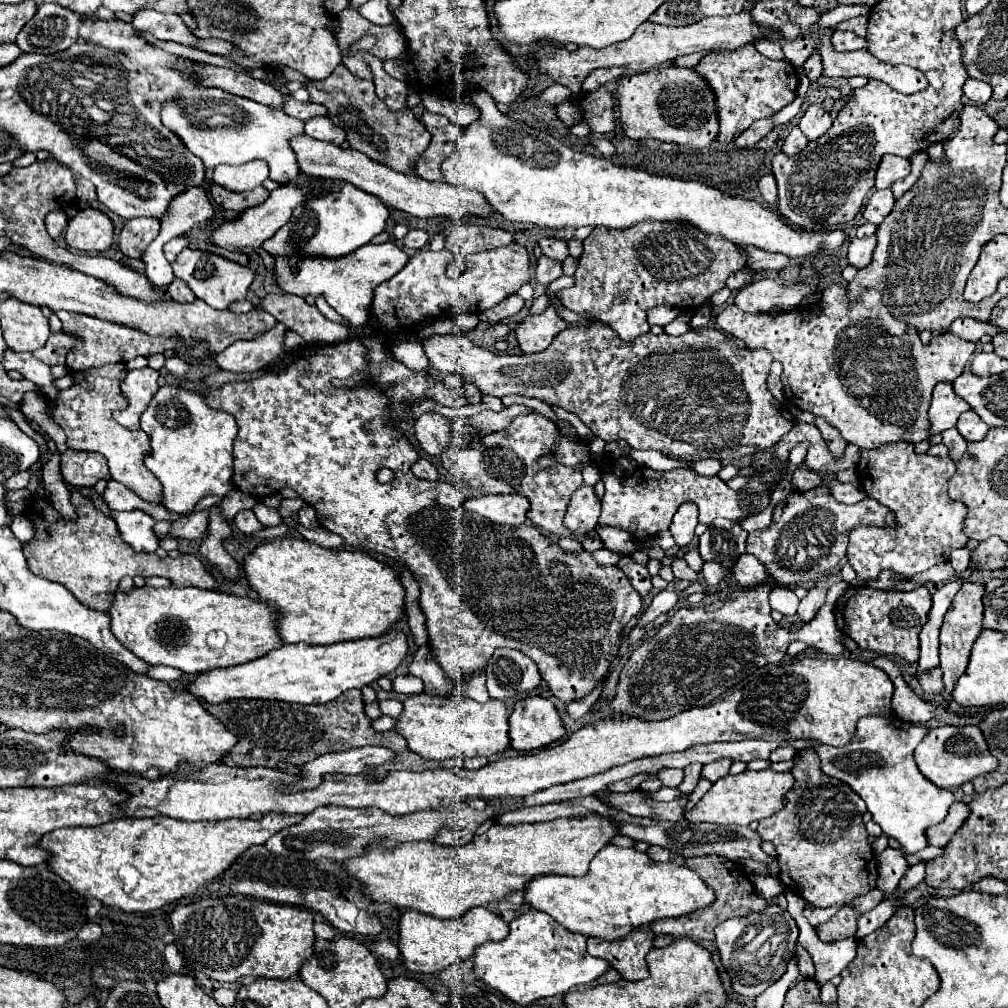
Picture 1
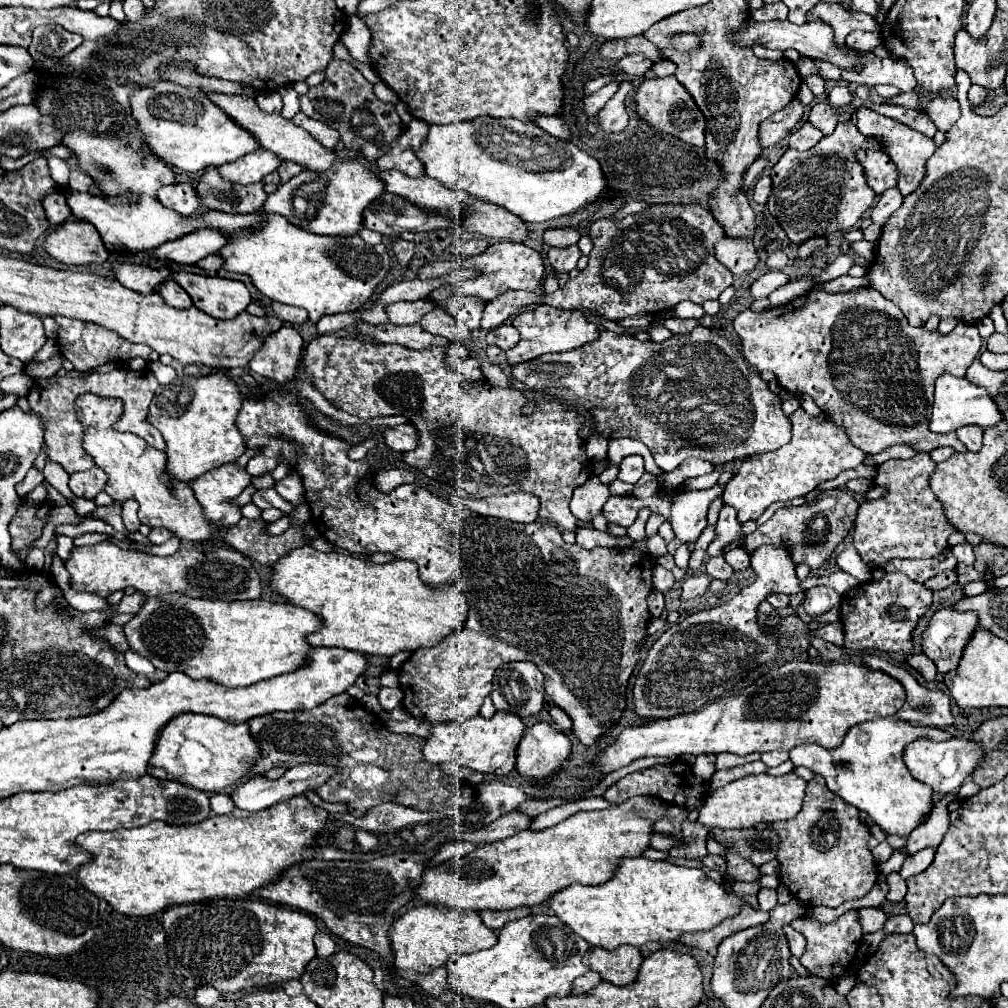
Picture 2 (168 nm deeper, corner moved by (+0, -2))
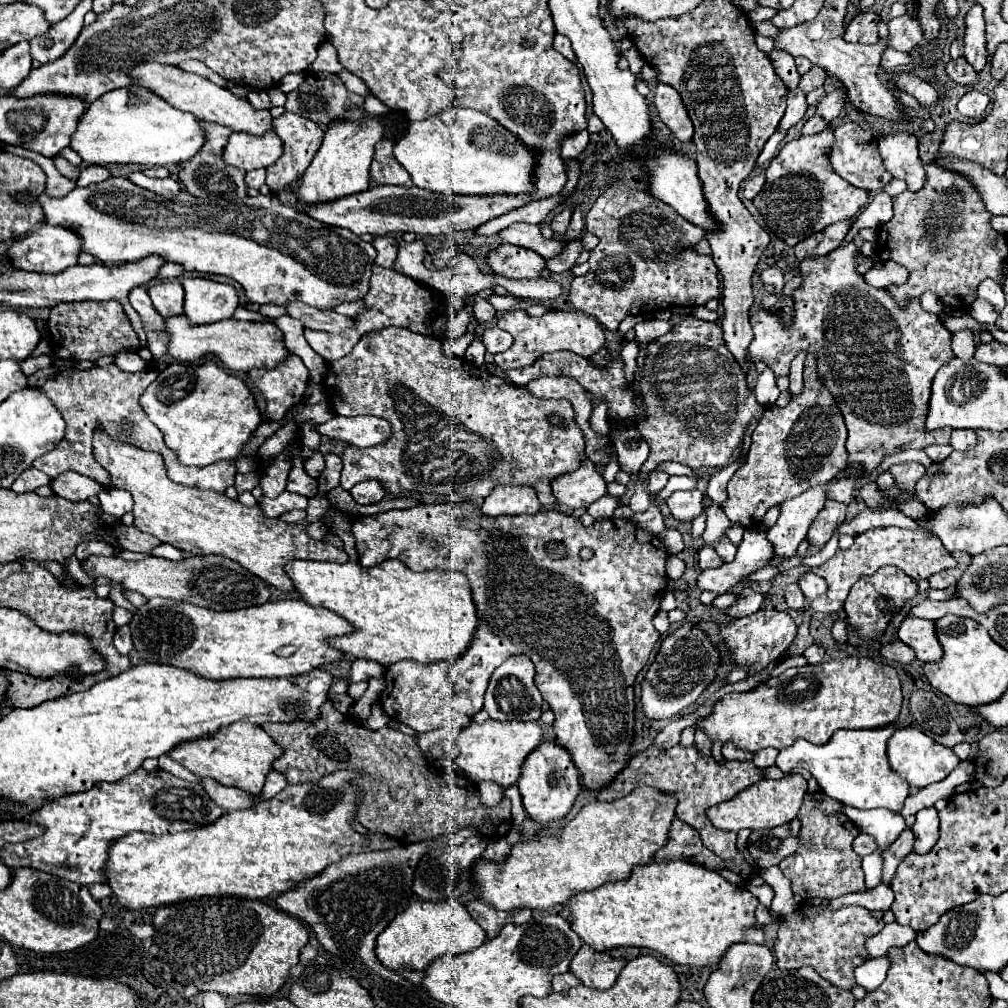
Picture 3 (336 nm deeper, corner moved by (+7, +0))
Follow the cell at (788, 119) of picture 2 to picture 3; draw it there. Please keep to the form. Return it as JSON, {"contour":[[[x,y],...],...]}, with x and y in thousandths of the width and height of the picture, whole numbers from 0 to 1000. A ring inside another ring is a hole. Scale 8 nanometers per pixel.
{"contour":[[[792,87],[790,89],[784,89],[782,91],[782,107],[780,107],[780,113],[778,113],[776,121],[774,121],[774,127],[776,129],[782,129],[788,123],[792,123],[798,117],[800,107],[802,107],[800,93],[796,89],[792,89]]]}

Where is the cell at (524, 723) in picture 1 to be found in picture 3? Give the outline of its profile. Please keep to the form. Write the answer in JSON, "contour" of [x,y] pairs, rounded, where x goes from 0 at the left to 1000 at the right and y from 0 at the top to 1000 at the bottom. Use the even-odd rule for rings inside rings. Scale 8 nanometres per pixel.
{"contour":[[[546,736],[546,738],[534,740],[534,744],[530,744],[526,752],[522,752],[522,760],[518,762],[518,772],[514,774],[514,782],[524,810],[530,815],[544,817],[550,813],[558,813],[565,806],[577,780],[575,780],[573,764],[565,754],[565,748],[554,738]]]}

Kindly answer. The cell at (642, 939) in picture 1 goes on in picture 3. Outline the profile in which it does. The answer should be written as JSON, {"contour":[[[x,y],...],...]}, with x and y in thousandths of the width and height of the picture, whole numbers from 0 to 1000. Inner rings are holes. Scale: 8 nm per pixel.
{"contour":[[[579,937],[573,946],[565,954],[565,964],[573,968],[573,972],[591,982],[607,980],[615,962],[621,958],[621,952],[607,950],[601,944],[589,944],[583,937]]]}

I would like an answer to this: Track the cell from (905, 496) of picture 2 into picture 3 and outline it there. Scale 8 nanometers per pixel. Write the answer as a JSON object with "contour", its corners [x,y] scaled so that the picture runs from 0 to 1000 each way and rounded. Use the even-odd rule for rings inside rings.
{"contour":[[[897,458],[897,460],[885,462],[883,468],[889,474],[889,480],[893,482],[895,490],[901,492],[901,488],[905,488],[907,482],[909,482],[909,478],[917,472],[919,464],[913,458]]]}

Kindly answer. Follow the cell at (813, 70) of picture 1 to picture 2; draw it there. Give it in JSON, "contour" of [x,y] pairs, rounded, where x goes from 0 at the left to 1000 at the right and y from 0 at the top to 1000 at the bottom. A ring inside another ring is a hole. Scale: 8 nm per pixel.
{"contour":[[[801,75],[799,77],[799,81],[801,81],[801,85],[805,87],[805,91],[809,93],[809,95],[816,95],[818,93],[818,79],[816,77],[813,77],[813,75]]]}

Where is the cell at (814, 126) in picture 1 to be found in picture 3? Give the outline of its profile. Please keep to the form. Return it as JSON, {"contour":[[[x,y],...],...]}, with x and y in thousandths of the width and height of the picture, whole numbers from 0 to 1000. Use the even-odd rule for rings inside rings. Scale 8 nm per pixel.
{"contour":[[[829,87],[829,89],[821,91],[821,93],[812,101],[810,111],[812,111],[815,117],[821,117],[821,121],[823,121],[823,119],[831,117],[833,109],[837,107],[837,103],[839,103],[839,89]]]}

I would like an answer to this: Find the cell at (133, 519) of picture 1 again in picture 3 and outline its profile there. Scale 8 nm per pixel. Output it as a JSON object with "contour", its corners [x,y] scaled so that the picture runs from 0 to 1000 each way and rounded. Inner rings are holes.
{"contour":[[[103,484],[97,490],[99,496],[99,504],[115,514],[121,514],[121,510],[131,506],[131,492],[125,486],[117,486],[117,484]]]}

